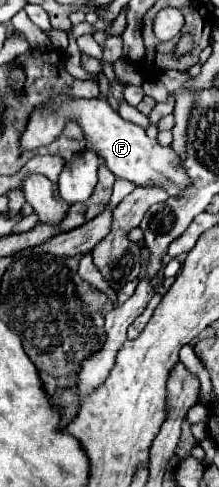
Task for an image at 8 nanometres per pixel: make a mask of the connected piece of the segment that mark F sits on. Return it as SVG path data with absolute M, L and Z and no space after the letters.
M59 97L59 101L51 101L51 105L41 105L39 109L35 109L35 113L31 113L25 131L19 137L19 147L23 151L33 151L43 145L51 145L51 141L59 137L59 131L63 131L63 125L67 125L67 121L79 121L87 149L97 153L97 157L109 167L115 177L127 179L135 185L155 183L169 195L181 195L181 191L189 185L189 177L179 165L179 157L173 153L173 149L161 147L157 139L149 139L145 135L143 127L121 119L121 115L103 97L91 101L71 101L71 97Z

